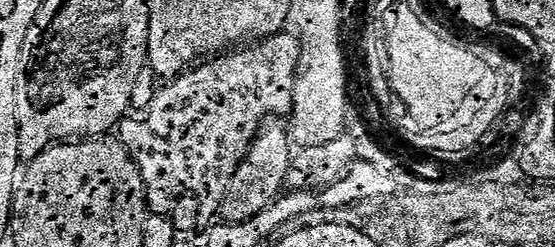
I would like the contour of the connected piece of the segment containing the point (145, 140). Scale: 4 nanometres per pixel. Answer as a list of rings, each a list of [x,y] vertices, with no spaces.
[[[283,31],[275,33],[272,37],[263,37],[249,47],[242,47],[237,51],[230,51],[225,55],[215,56],[213,59],[183,72],[182,76],[175,77],[169,83],[163,84],[166,86],[155,95],[154,102],[151,103],[150,110],[147,111],[146,118],[143,121],[130,121],[131,119],[126,119],[121,122],[120,130],[122,129],[122,134],[120,134],[120,140],[123,147],[130,153],[130,158],[137,163],[140,175],[144,179],[146,204],[151,214],[170,215],[173,208],[176,207],[177,201],[185,197],[197,197],[199,199],[207,199],[206,197],[221,199],[223,197],[228,183],[232,183],[232,175],[236,175],[236,171],[240,167],[242,160],[245,159],[246,152],[249,151],[251,143],[258,136],[263,126],[269,122],[266,120],[269,117],[284,117],[286,119],[291,116],[294,105],[293,89],[296,87],[296,79],[301,63],[301,49],[299,38],[293,32]]]

